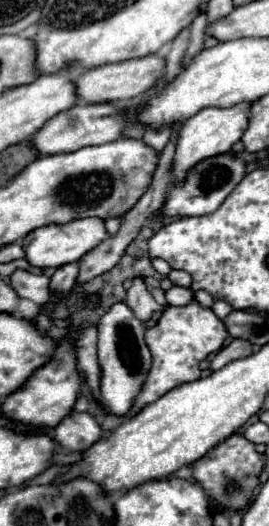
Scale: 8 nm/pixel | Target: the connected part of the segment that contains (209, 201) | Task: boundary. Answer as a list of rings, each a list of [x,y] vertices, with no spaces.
[[[221,154],[221,156],[207,158],[201,164],[197,164],[193,172],[189,172],[183,186],[173,186],[169,190],[165,206],[163,206],[163,214],[167,216],[205,216],[223,204],[223,200],[243,180],[245,174],[247,174],[245,162],[237,154]]]

